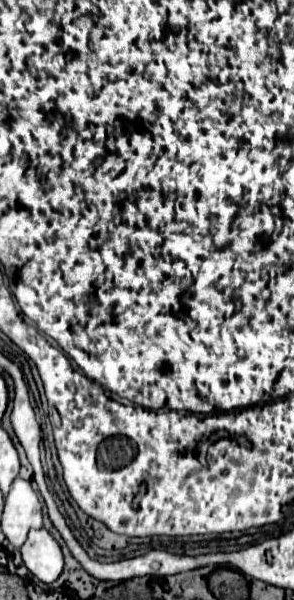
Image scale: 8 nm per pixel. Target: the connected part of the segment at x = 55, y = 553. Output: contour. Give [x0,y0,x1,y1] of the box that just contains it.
[20,528,64,584]

